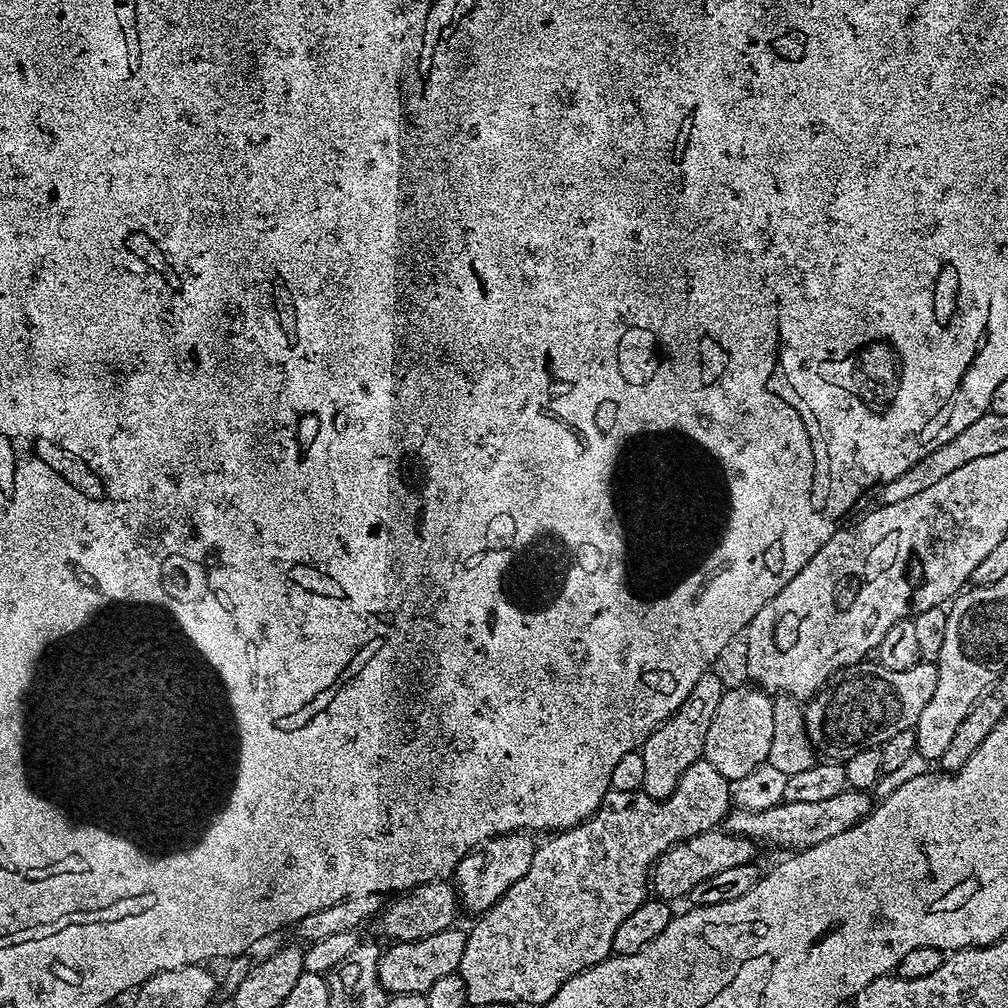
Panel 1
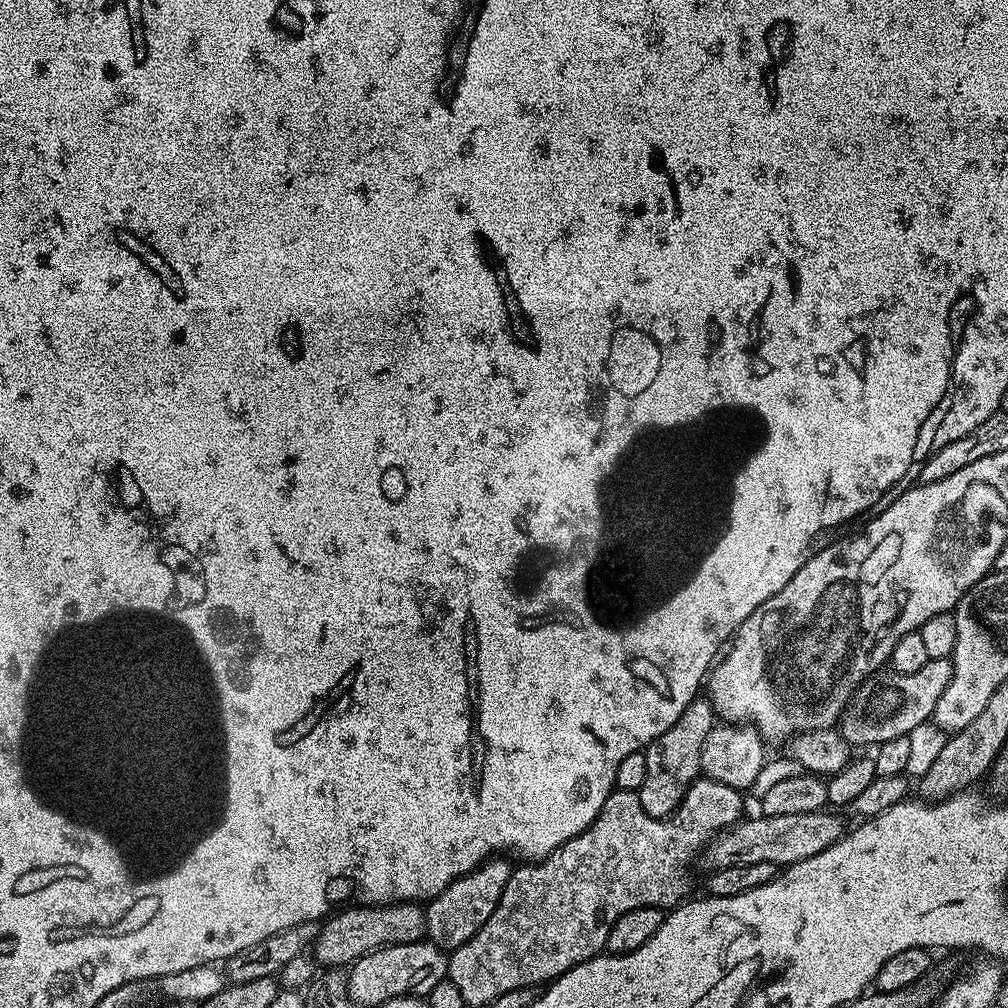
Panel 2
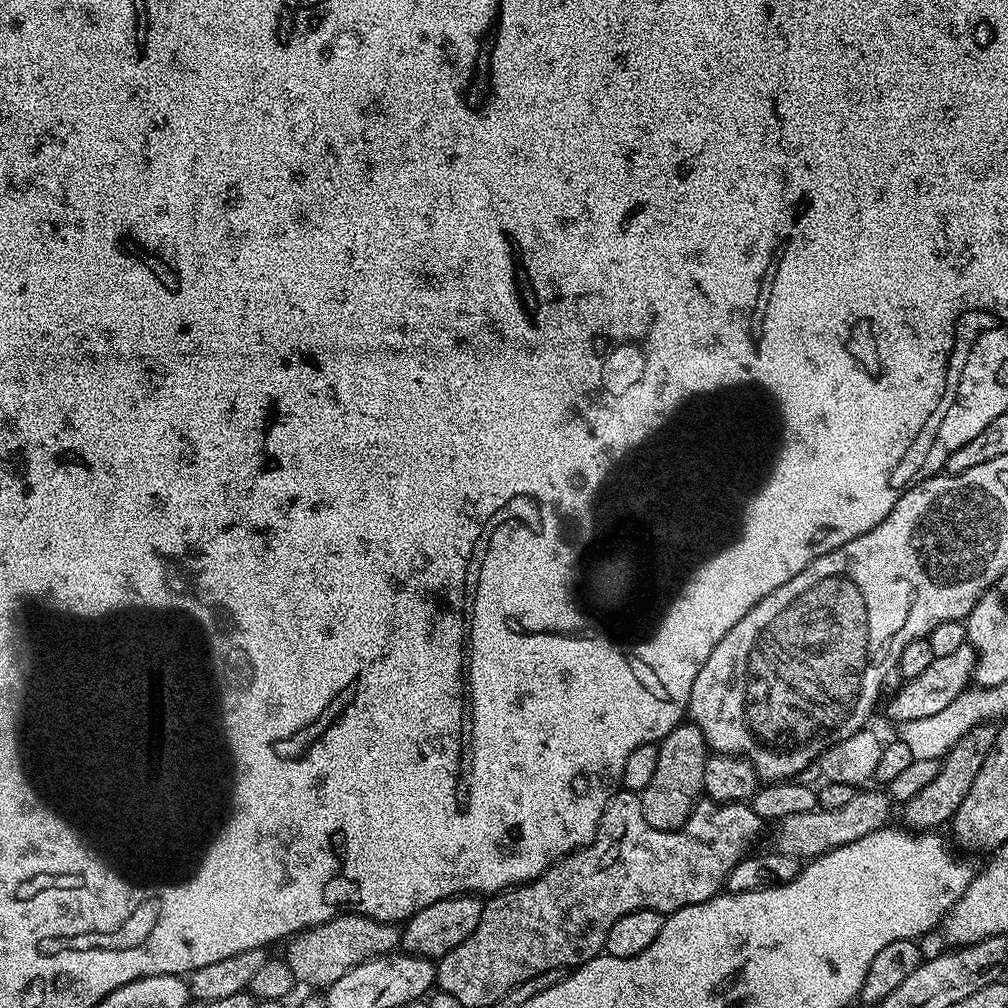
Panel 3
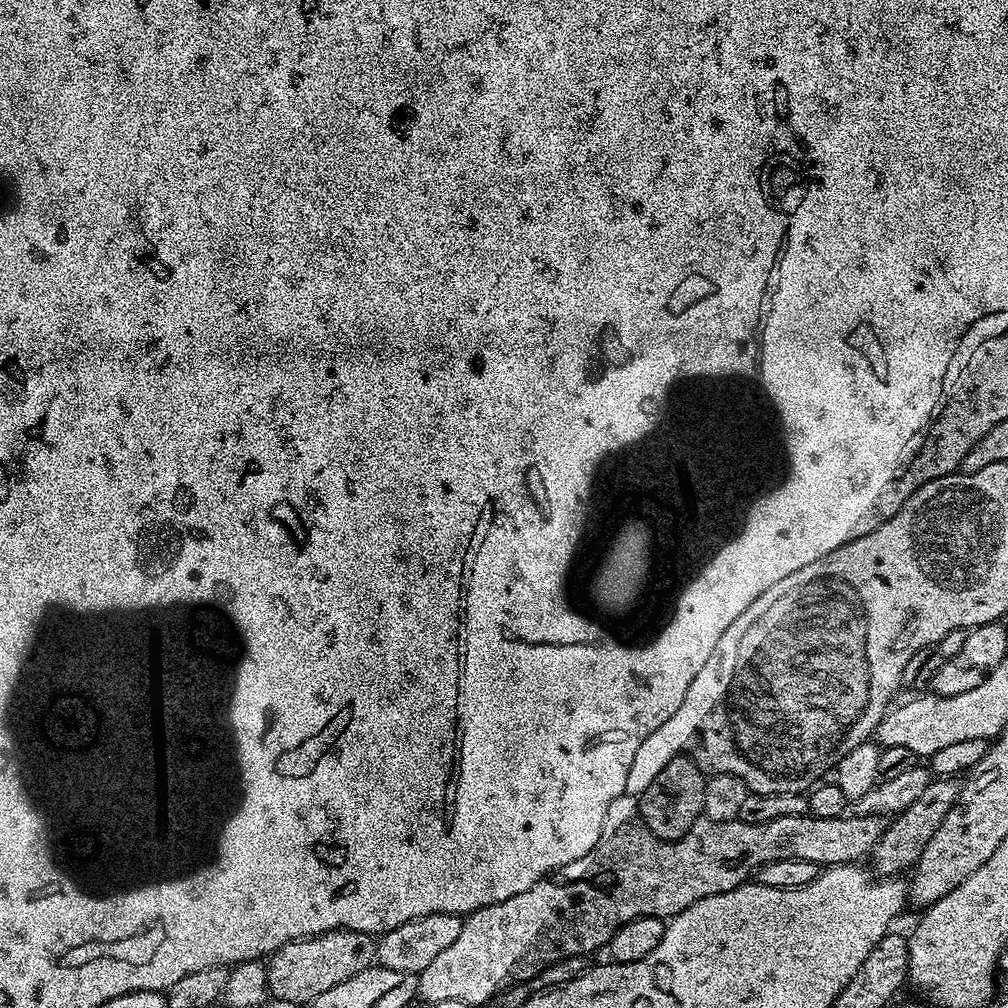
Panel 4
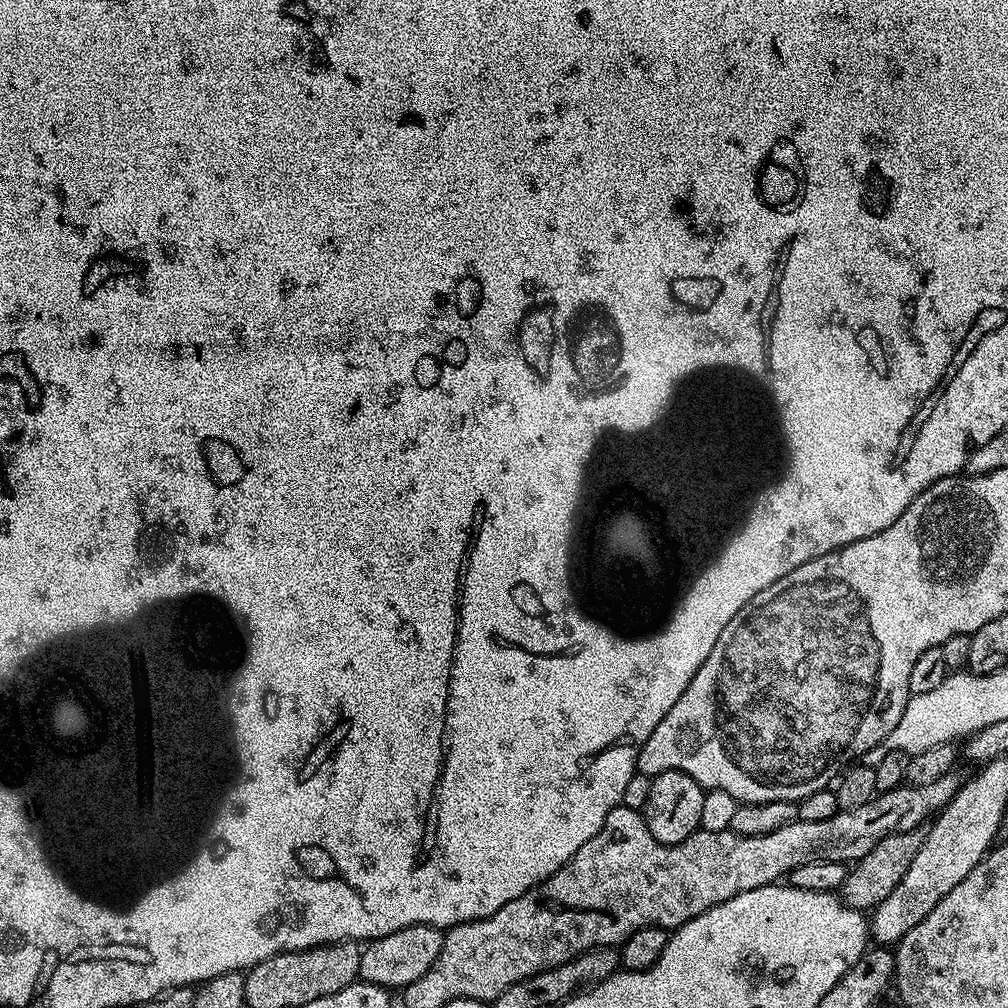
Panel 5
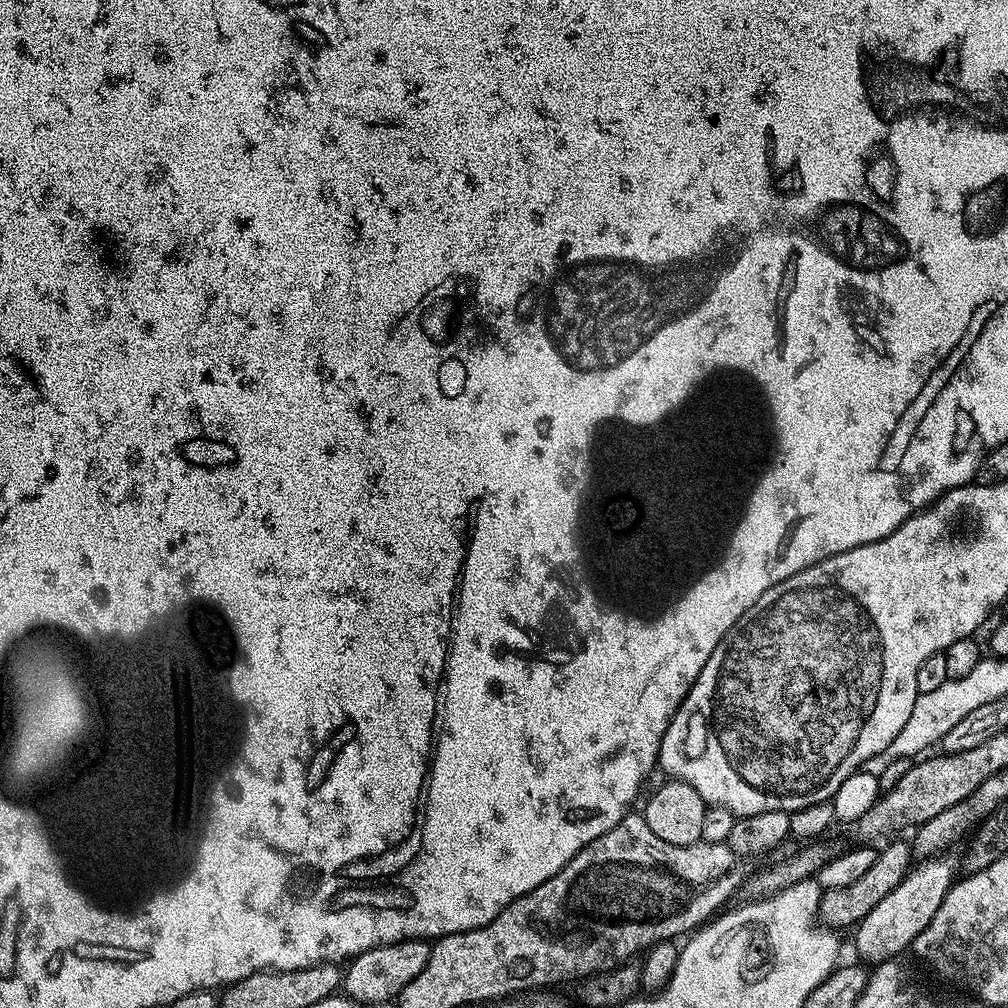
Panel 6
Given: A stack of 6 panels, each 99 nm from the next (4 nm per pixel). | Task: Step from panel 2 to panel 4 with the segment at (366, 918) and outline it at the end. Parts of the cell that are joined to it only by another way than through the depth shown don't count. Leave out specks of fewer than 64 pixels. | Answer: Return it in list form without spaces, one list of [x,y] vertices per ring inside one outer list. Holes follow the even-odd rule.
[[[335,928],[317,936],[305,936],[302,940],[292,940],[283,944],[276,952],[267,957],[268,991],[271,999],[285,1000],[288,1004],[303,1006],[318,994],[326,994],[333,986],[346,982],[346,978],[354,978],[354,974],[362,974],[362,970],[373,967],[376,959],[376,940],[367,932],[355,932],[349,928]]]

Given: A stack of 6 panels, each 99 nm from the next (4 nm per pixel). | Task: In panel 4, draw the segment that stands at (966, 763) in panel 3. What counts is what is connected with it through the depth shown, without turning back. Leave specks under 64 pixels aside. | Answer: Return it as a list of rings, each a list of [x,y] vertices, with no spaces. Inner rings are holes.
[[[936,778],[922,790],[922,795],[914,798],[906,810],[902,810],[887,821],[884,833],[878,838],[870,853],[871,867],[880,878],[896,878],[916,867],[922,850],[926,850],[926,842],[934,838],[934,830],[942,826],[942,818],[950,814],[956,804],[961,785],[952,778]]]

